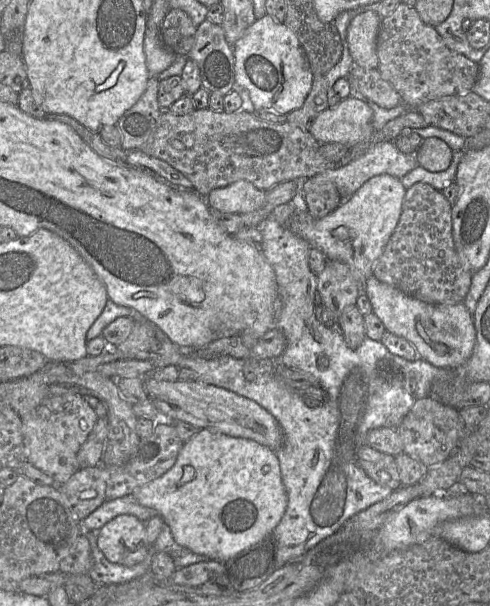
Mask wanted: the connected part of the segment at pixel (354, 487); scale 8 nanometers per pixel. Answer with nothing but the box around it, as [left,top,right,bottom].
[130,219,420,569]

